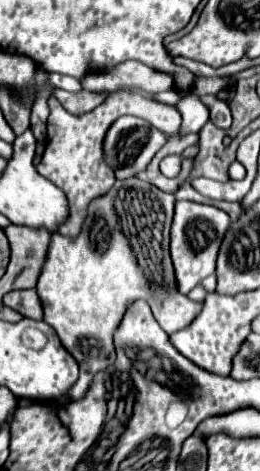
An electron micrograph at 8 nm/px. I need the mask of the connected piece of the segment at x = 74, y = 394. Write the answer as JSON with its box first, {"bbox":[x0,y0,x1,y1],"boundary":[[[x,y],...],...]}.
{"bbox":[36,176,204,400],"boundary":[[[136,176],[128,180],[116,180],[112,190],[96,198],[88,208],[88,218],[82,226],[78,238],[66,238],[60,234],[52,234],[50,250],[40,272],[36,290],[44,306],[44,322],[48,322],[62,346],[78,360],[80,378],[70,390],[72,400],[80,400],[86,396],[86,390],[92,384],[92,378],[102,370],[114,364],[114,332],[118,330],[120,318],[126,308],[134,300],[146,300],[150,304],[154,318],[160,322],[162,330],[174,334],[184,330],[194,322],[198,312],[202,312],[204,302],[194,302],[186,294],[178,292],[174,264],[170,258],[170,224],[174,214],[174,194],[166,194],[150,182],[138,180]]]}

